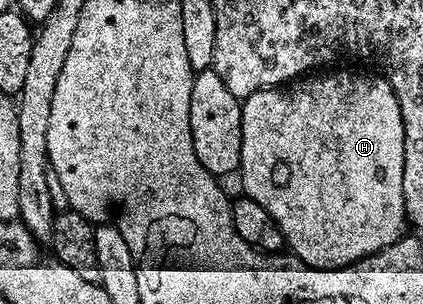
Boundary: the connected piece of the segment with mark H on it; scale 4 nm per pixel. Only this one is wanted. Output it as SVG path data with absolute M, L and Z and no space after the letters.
M328 70L323 74L308 74L303 78L297 78L283 86L275 88L263 88L254 94L243 97L240 109L242 110L242 158L240 159L240 167L238 169L238 177L244 183L242 189L243 195L249 196L254 202L258 202L258 206L262 206L262 210L266 210L266 214L270 214L270 218L274 218L274 222L282 230L284 235L284 243L290 249L291 255L295 256L302 264L308 264L312 268L341 268L347 264L358 262L362 258L372 256L378 250L382 250L386 246L390 246L394 242L398 242L400 237L406 232L406 217L404 214L404 199L402 198L402 158L404 157L404 123L402 122L402 110L398 106L398 98L394 94L394 90L387 82L387 79L376 76L359 76L356 72L332 72L336 70Z

